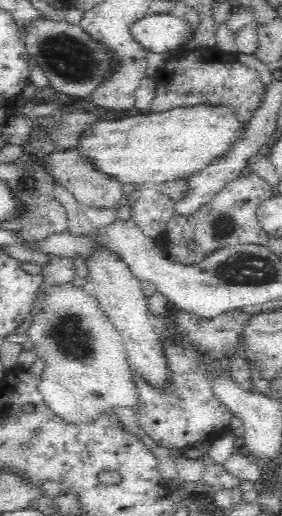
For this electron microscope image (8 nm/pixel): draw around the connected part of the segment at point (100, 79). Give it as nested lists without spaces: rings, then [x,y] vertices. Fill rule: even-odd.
[[[39,16],[31,20],[27,26],[21,26],[17,30],[17,37],[26,50],[29,60],[49,80],[48,91],[52,94],[61,92],[92,101],[93,92],[111,79],[116,74],[114,69],[120,66],[117,53],[113,53],[111,47],[94,40],[79,24],[69,24],[67,21],[55,22]]]

